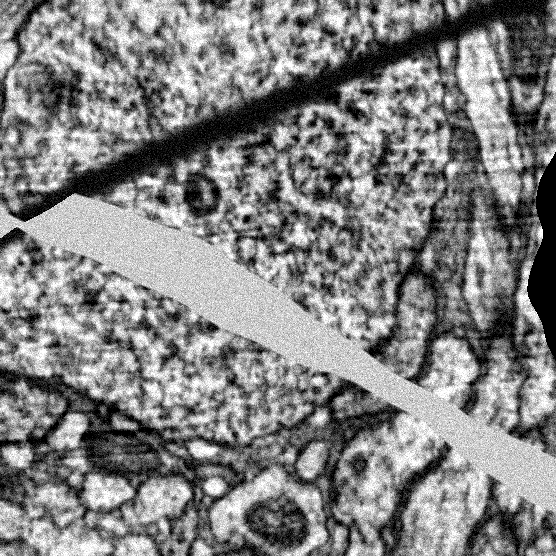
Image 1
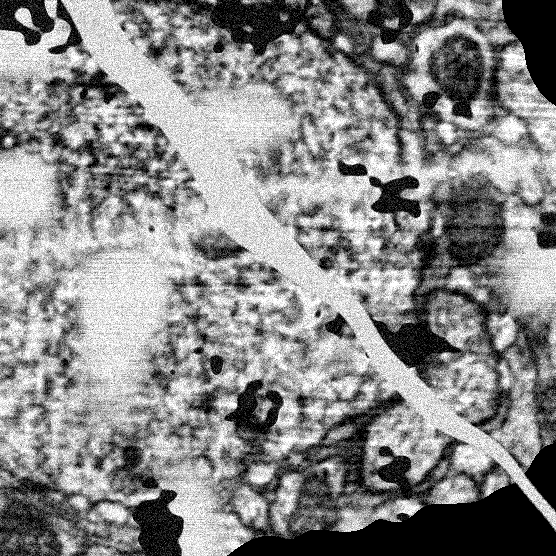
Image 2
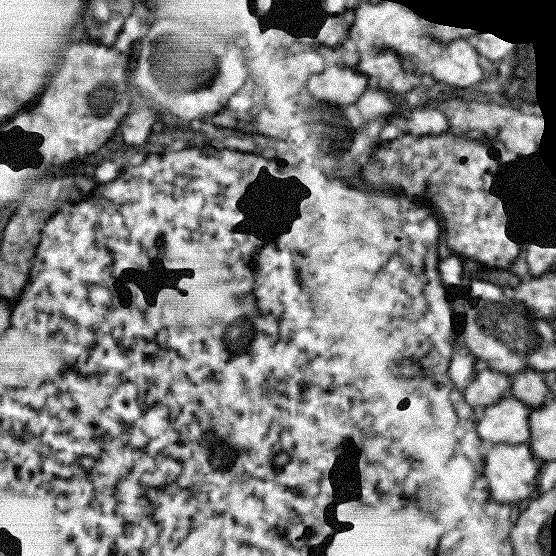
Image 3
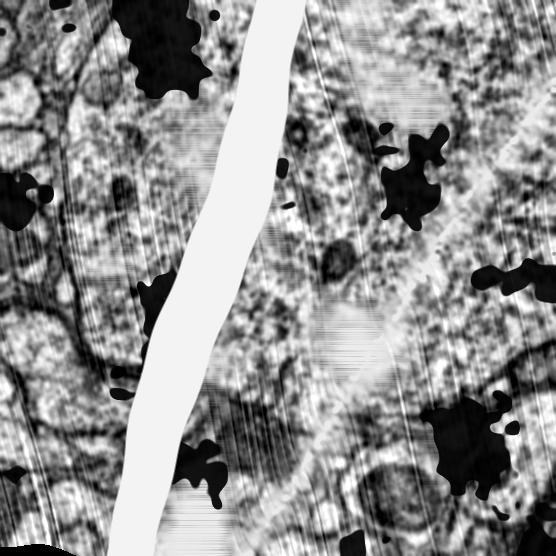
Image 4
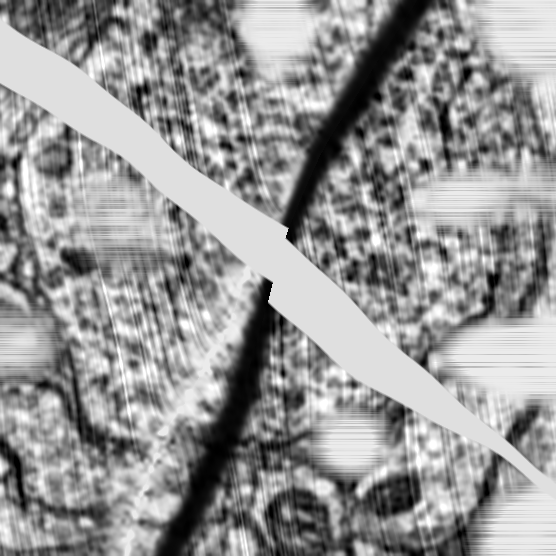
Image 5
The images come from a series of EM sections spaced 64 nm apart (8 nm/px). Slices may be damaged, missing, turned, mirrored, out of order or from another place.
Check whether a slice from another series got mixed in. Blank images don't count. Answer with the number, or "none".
none

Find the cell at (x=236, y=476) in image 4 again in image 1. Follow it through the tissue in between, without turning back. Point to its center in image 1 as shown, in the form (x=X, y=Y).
(x=101, y=492)

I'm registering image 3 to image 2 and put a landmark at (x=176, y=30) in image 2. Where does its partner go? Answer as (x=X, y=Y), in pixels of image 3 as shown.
(x=42, y=313)

